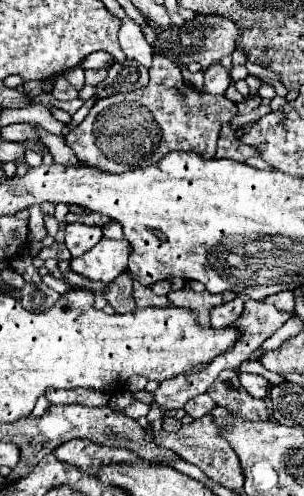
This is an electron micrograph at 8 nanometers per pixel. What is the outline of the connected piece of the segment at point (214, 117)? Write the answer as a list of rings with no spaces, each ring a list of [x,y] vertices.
[[[142,24],[140,28],[154,50],[153,65],[149,69],[149,73],[151,73],[149,85],[143,87],[141,91],[117,93],[117,95],[99,99],[91,107],[91,111],[87,113],[83,123],[79,123],[77,127],[73,127],[67,133],[67,137],[65,137],[67,145],[75,151],[81,165],[103,169],[107,173],[123,173],[123,171],[131,171],[131,169],[149,167],[149,165],[161,161],[171,151],[193,151],[193,153],[201,155],[203,159],[213,159],[221,125],[231,121],[237,115],[235,103],[223,95],[217,97],[211,94],[197,93],[191,85],[187,85],[183,81],[181,67],[173,65],[168,57],[162,56],[163,54],[156,51],[154,29],[146,24]]]

